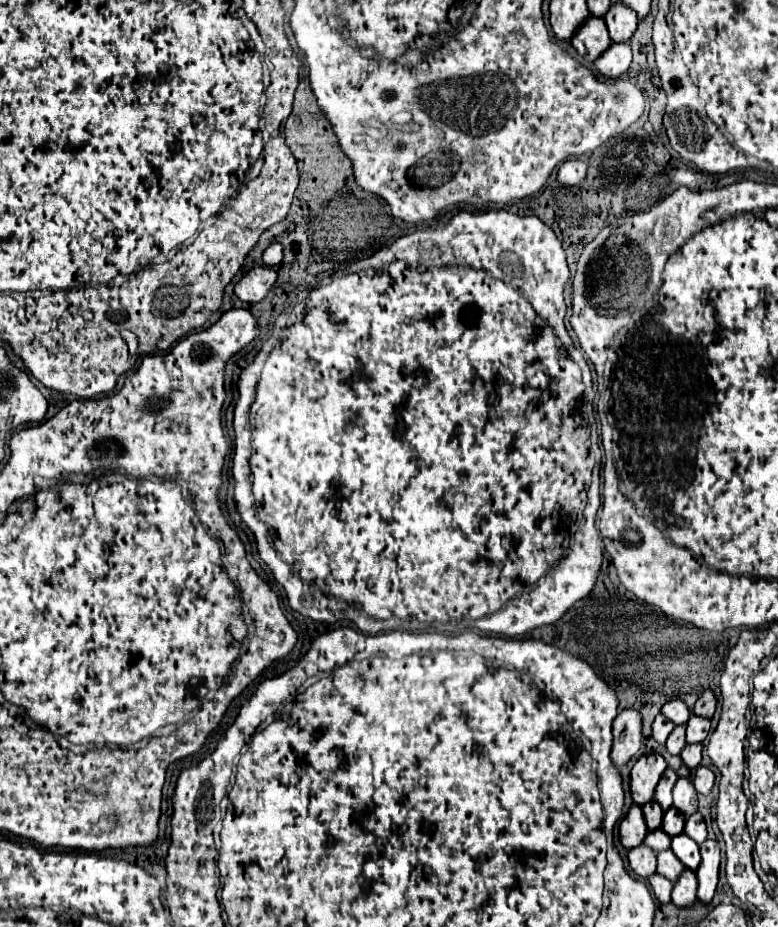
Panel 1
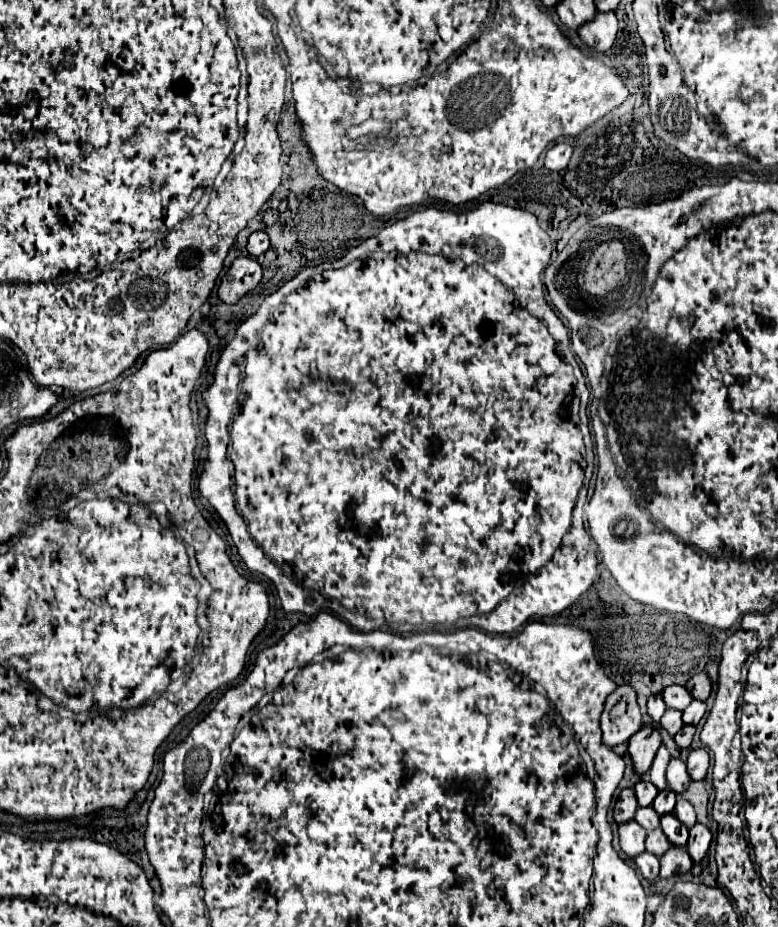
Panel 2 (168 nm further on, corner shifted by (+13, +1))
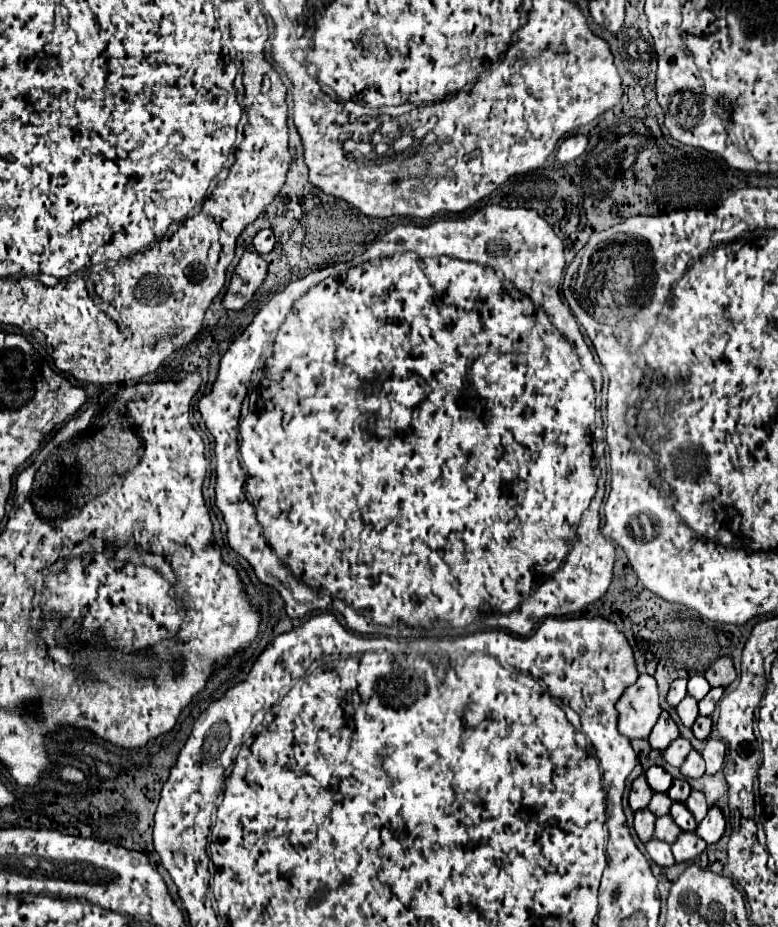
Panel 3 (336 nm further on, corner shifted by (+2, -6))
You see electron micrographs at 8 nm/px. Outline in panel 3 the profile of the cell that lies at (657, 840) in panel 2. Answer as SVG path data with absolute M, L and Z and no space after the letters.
M670 814L656 818L656 832L654 832L654 836L658 840L664 840L664 842L672 844L674 838L678 838L678 832L680 832L680 828L676 826L676 822L672 820Z

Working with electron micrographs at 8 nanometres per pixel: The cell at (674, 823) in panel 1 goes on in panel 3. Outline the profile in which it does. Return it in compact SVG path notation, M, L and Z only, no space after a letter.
M676 778L674 782L672 782L672 786L670 786L670 796L672 796L672 800L674 802L684 802L686 800L686 796L690 794L690 784L686 782L686 780L682 780L682 778Z

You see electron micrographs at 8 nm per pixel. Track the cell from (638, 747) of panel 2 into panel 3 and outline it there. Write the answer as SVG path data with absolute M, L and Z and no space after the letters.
M664 710L658 718L658 722L654 724L652 728L652 734L650 734L650 744L652 748L656 750L666 750L670 746L672 740L676 740L680 736L680 730L676 726L676 722L670 718L670 714Z

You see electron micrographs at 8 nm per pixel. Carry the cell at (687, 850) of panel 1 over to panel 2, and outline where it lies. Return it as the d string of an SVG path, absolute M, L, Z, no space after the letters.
M671 813L661 815L661 829L671 845L675 845L675 847L687 845L687 831L689 829L685 825L679 825L679 821L675 821L675 815L671 815Z

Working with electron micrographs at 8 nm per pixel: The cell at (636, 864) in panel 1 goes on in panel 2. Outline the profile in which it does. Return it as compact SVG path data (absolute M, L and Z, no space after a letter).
M629 821L627 825L619 827L619 845L629 859L635 859L645 851L645 837L647 833L643 833L643 827L635 821Z

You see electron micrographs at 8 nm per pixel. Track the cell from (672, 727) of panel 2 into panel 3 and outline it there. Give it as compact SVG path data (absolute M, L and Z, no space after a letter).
M686 696L680 704L678 704L678 716L682 718L684 726L692 726L696 716L698 716L698 700L692 696Z

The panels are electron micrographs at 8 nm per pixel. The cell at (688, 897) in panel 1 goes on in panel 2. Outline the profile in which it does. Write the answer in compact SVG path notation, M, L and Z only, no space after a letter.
M671 847L667 851L667 857L661 857L661 873L659 873L659 877L669 879L673 875L683 875L683 873L691 871L691 867L693 867L693 861L691 861L687 849Z

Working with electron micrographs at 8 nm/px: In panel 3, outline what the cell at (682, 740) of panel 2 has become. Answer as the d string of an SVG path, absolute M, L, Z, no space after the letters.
M698 716L694 726L692 726L692 730L694 730L696 738L706 740L710 736L710 730L712 730L712 718L710 716Z

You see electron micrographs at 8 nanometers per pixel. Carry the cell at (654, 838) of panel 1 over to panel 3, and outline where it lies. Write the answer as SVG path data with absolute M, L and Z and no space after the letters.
M654 792L648 808L650 808L650 812L654 812L656 816L664 816L664 814L670 812L670 804L672 804L672 800L670 800L670 796L668 796L666 792Z

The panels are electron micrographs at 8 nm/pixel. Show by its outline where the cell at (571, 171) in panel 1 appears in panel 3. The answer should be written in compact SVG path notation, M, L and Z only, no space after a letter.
M584 134L568 136L568 138L560 144L560 148L558 148L558 152L556 152L556 158L558 158L558 162L570 162L570 160L578 158L578 156L586 150L586 146L588 146L588 138L586 138Z

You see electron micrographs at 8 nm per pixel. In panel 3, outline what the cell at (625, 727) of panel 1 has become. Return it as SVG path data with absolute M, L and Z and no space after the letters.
M640 674L618 700L618 730L626 738L648 738L662 708L658 702L658 684L654 676Z

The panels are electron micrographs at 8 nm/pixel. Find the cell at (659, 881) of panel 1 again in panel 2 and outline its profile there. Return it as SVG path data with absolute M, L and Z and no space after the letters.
M641 853L639 859L635 859L635 865L639 867L641 875L647 879L647 881L655 881L657 875L659 875L659 859L651 853Z

